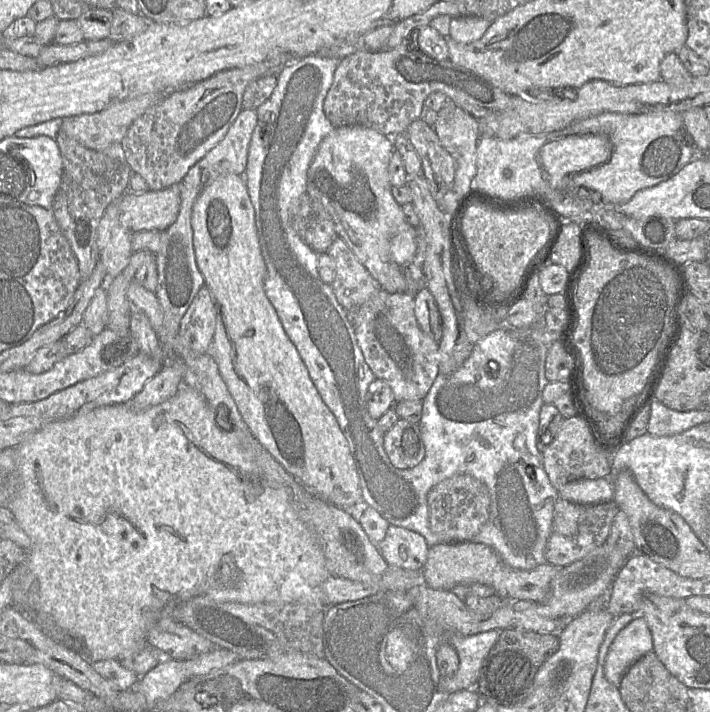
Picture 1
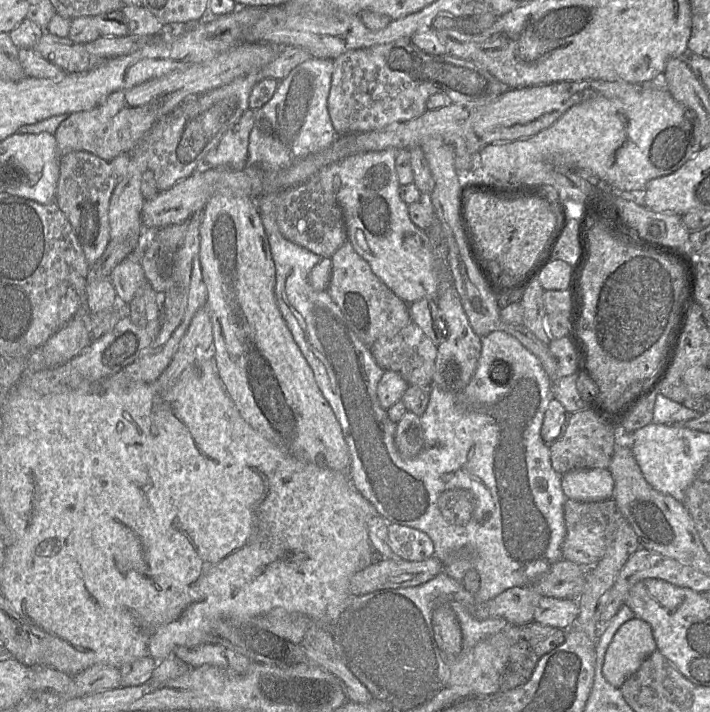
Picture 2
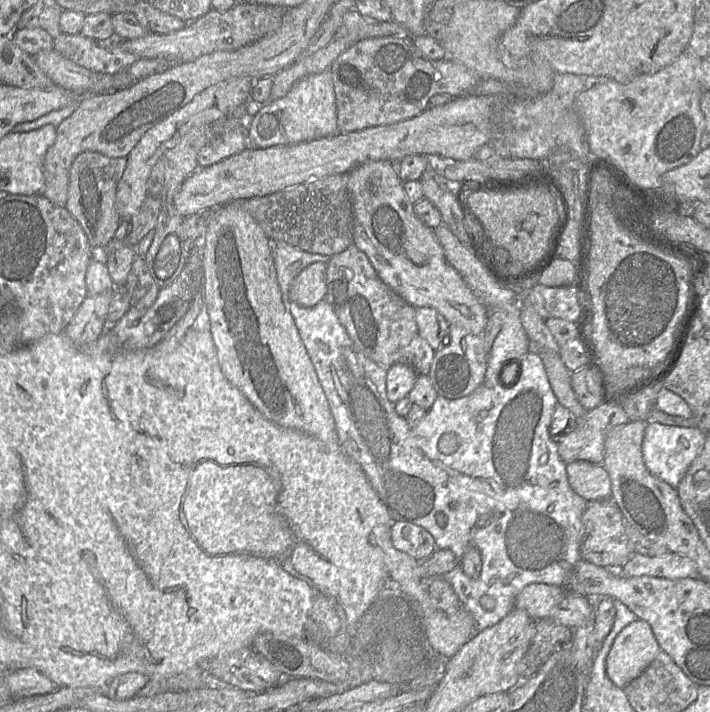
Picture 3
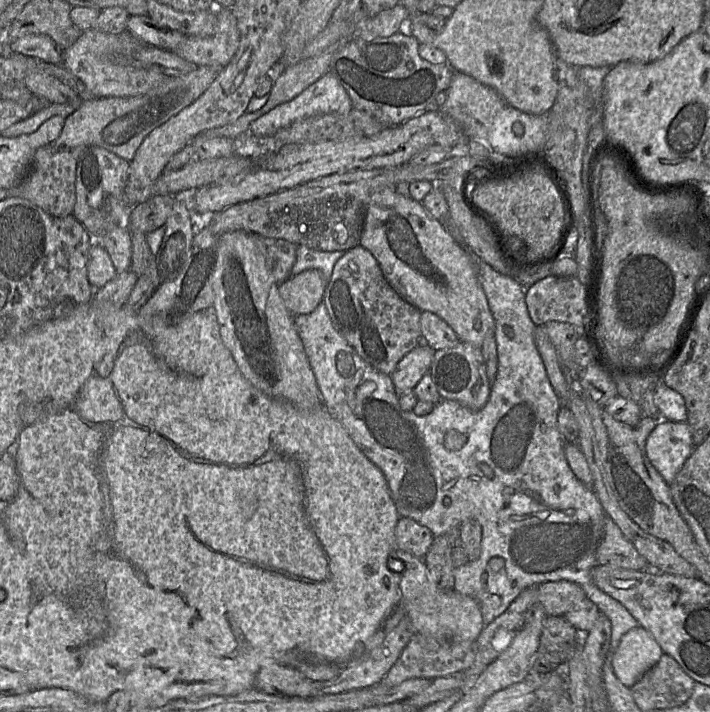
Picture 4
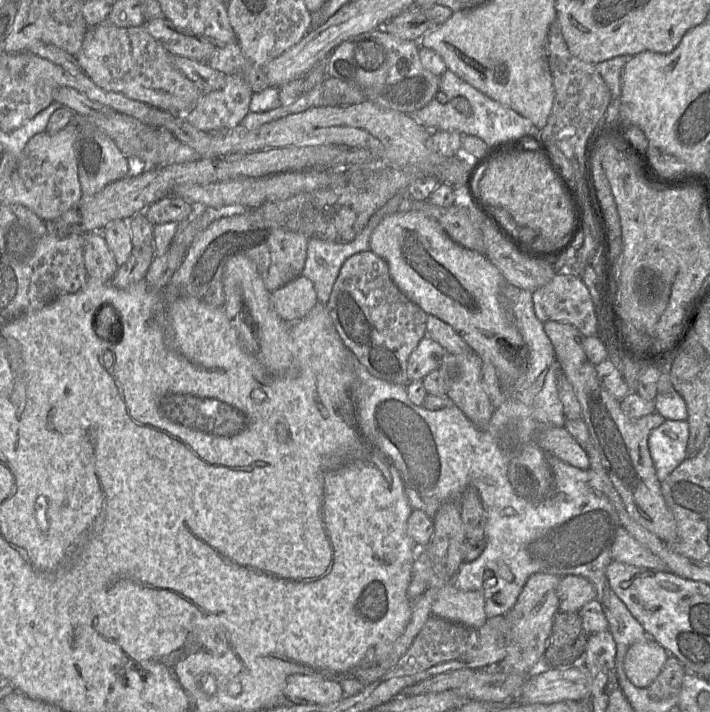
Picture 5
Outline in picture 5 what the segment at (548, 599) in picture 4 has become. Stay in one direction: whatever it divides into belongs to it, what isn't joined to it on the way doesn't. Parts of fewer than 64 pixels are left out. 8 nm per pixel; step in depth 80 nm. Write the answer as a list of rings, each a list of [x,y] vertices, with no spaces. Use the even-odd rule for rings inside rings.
[[[575,575],[560,579],[557,594],[559,612],[578,612],[586,603],[596,598],[594,585],[588,579]]]

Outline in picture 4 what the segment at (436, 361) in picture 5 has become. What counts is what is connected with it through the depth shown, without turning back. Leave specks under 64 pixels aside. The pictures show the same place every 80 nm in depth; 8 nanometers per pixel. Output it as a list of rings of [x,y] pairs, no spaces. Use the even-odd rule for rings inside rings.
[[[422,342],[401,359],[390,376],[399,395],[412,391],[421,378],[428,373],[435,352],[429,345]]]

